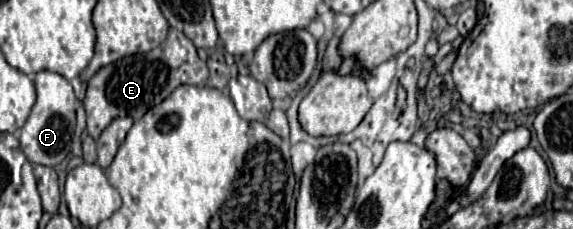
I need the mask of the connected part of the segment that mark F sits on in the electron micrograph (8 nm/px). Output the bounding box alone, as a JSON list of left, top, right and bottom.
[20,70,76,166]

